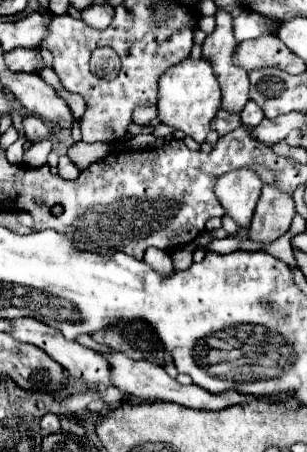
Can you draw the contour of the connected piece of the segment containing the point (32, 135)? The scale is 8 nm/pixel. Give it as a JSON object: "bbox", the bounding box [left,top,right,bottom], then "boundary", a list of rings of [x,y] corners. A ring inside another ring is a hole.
{"bbox":[23,117,49,143],"boundary":[[[23,117],[23,133],[31,143],[35,143],[49,137],[49,127],[39,117]]]}

